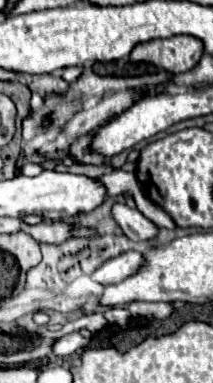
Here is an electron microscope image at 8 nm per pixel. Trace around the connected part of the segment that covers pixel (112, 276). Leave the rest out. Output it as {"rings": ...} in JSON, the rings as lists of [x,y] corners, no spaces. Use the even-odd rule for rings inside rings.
{"rings":[[[126,251],[114,259],[108,259],[102,267],[98,267],[92,273],[92,279],[104,285],[112,285],[112,283],[120,283],[124,279],[128,279],[130,275],[134,275],[140,267],[146,265],[146,259],[142,253],[138,251]]]}

